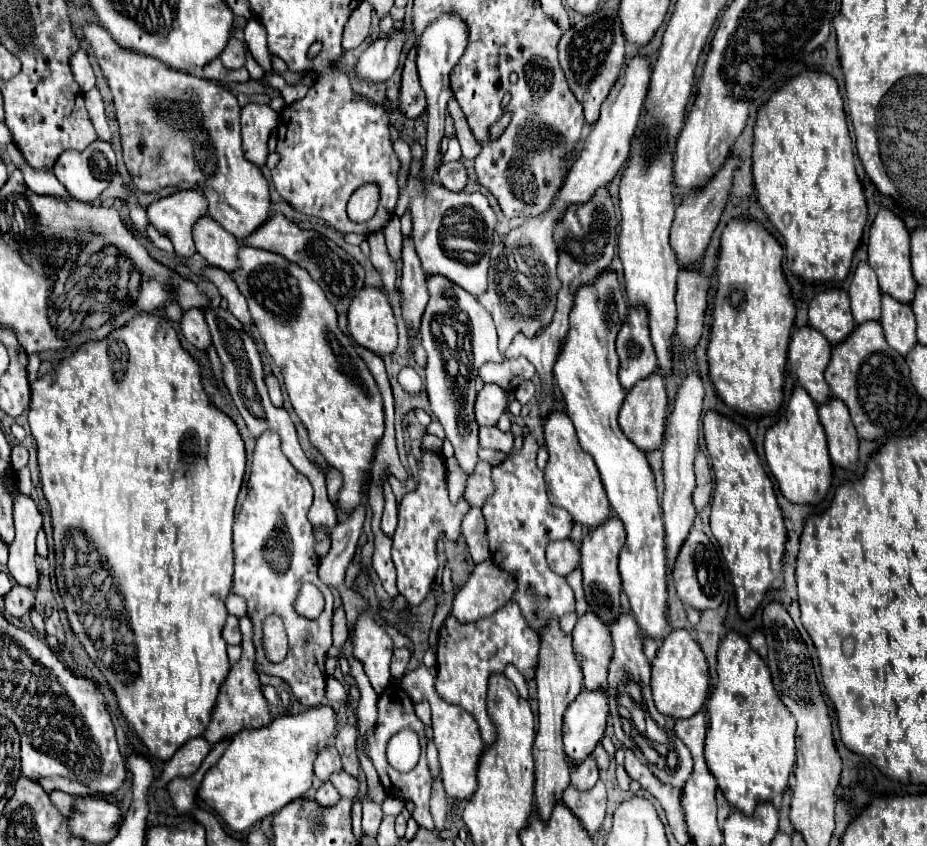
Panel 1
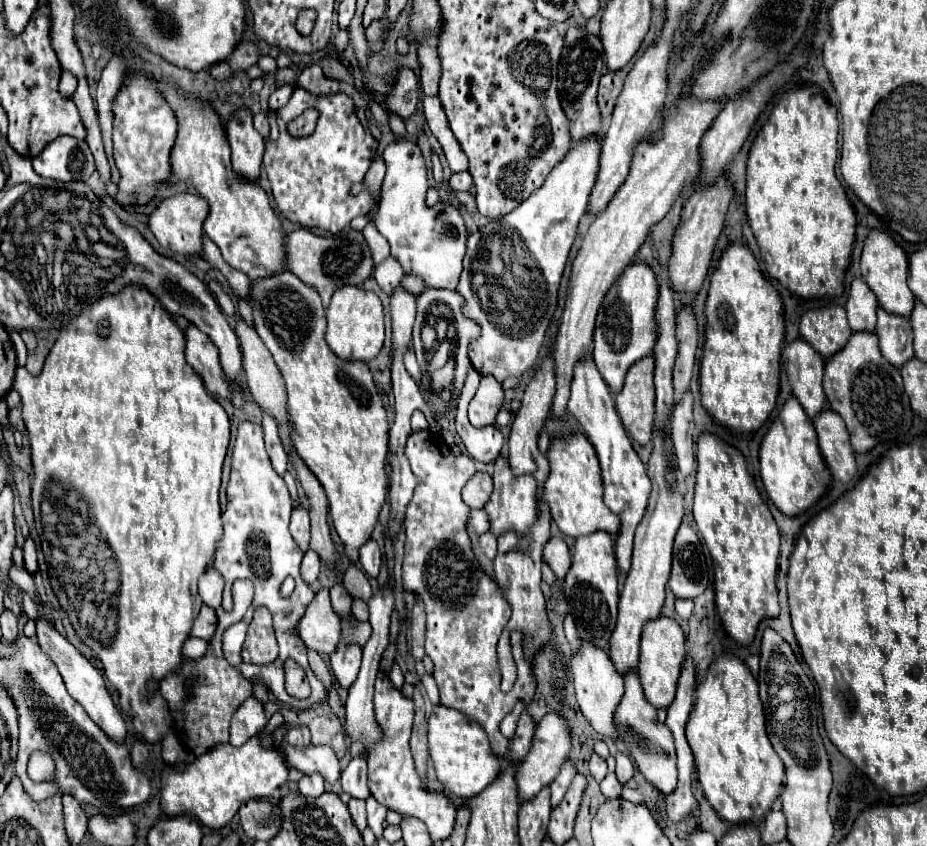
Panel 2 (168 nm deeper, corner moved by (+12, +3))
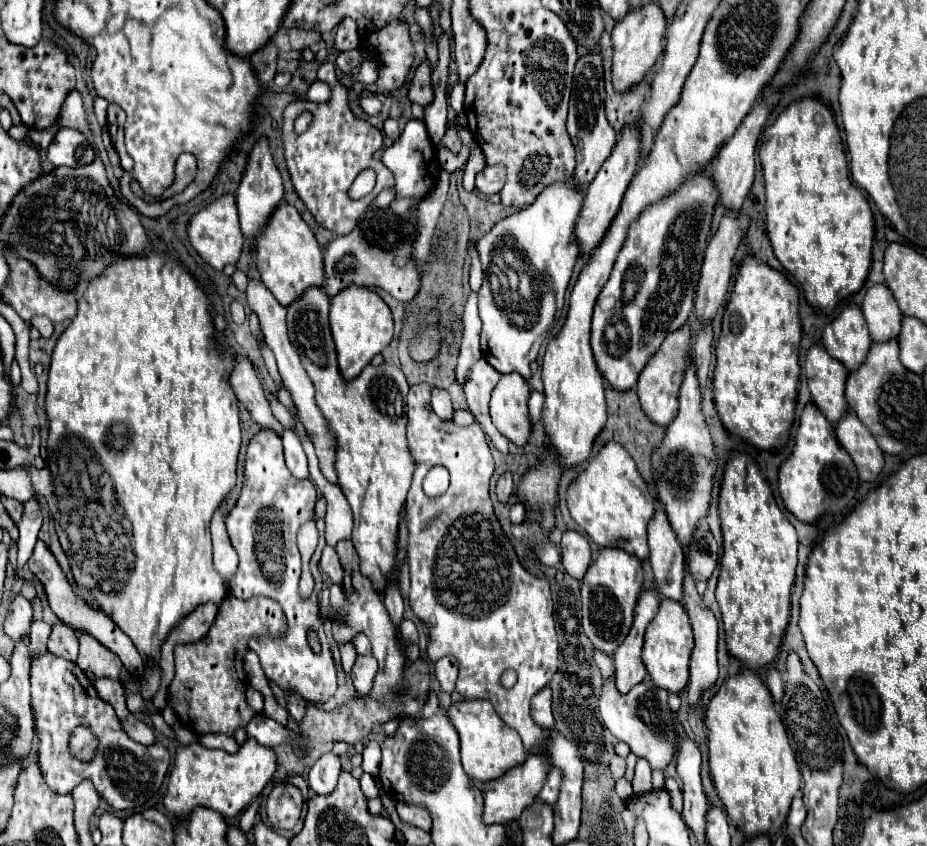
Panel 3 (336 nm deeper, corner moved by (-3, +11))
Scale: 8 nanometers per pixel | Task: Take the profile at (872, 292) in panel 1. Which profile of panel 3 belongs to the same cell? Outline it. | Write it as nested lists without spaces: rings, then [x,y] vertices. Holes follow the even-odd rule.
[[[874,285],[866,291],[862,311],[874,341],[882,343],[888,339],[898,339],[902,313],[886,285]]]

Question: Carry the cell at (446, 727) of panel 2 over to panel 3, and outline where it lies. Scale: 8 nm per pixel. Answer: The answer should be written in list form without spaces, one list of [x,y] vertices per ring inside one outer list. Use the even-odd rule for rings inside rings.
[[[486,699],[452,703],[448,709],[448,717],[460,735],[464,771],[474,781],[492,781],[526,761],[526,749],[520,741],[520,735],[496,715],[494,707]]]

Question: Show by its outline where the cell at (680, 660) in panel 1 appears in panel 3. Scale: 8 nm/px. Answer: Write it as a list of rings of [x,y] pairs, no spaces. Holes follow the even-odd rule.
[[[660,599],[658,613],[650,621],[646,635],[644,635],[644,651],[642,661],[646,665],[646,671],[650,679],[668,693],[680,693],[688,685],[688,661],[694,647],[692,639],[692,627],[688,621],[688,615],[684,607],[678,601],[672,599]]]

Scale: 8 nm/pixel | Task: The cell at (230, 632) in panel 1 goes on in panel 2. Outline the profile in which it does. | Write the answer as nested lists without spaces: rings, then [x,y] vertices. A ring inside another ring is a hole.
[[[203,605],[199,617],[197,617],[195,625],[193,625],[193,633],[191,635],[209,641],[209,637],[215,635],[215,629],[217,629],[217,613],[215,613],[215,609]]]

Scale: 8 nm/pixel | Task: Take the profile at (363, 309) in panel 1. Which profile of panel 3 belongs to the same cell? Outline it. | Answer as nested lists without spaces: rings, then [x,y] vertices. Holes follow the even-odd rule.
[[[352,285],[352,289],[344,289],[330,299],[330,331],[336,345],[338,367],[344,381],[350,381],[360,375],[360,371],[370,363],[370,359],[380,353],[392,341],[392,313],[390,307],[382,301],[382,297],[370,289],[360,289]]]

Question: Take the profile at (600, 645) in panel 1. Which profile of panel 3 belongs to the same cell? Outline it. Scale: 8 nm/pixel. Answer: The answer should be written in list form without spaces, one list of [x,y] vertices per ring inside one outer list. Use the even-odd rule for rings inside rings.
[[[610,679],[608,683],[604,683],[602,695],[600,695],[600,715],[602,715],[608,731],[618,741],[624,741],[636,757],[646,759],[652,769],[660,769],[660,771],[664,771],[668,767],[668,763],[674,759],[674,753],[678,747],[674,713],[670,711],[666,697],[668,697],[668,691],[656,687],[650,679],[646,679],[644,685],[636,685],[624,697],[620,697],[620,693],[616,693],[614,679]]]

